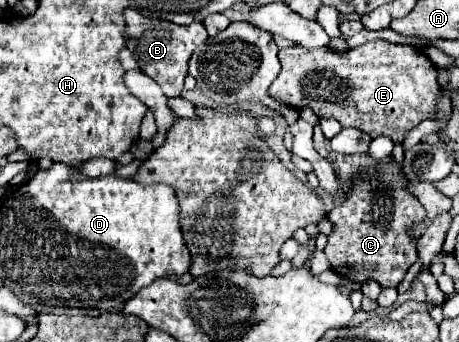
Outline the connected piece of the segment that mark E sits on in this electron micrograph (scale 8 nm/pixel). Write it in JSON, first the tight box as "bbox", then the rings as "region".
{"bbox":[268,39,440,143],"region":[[[376,39],[376,41],[364,43],[362,47],[346,49],[344,53],[336,53],[330,47],[308,51],[308,49],[302,49],[302,45],[292,45],[292,47],[280,49],[278,57],[282,63],[282,71],[268,89],[272,99],[284,105],[290,105],[294,109],[310,107],[318,117],[332,117],[342,127],[362,129],[374,139],[380,135],[386,135],[394,143],[402,143],[406,131],[414,129],[420,121],[428,119],[436,111],[440,85],[436,81],[436,65],[428,59],[424,49]]]}

